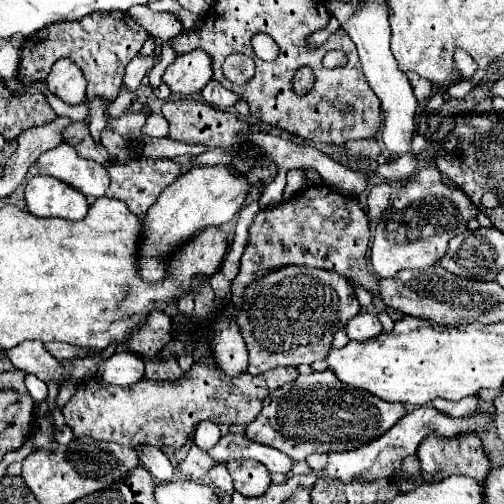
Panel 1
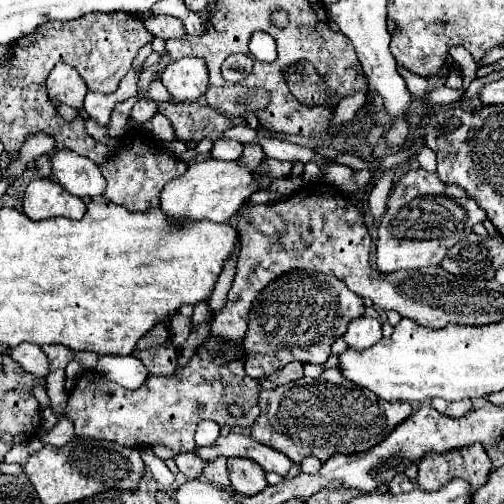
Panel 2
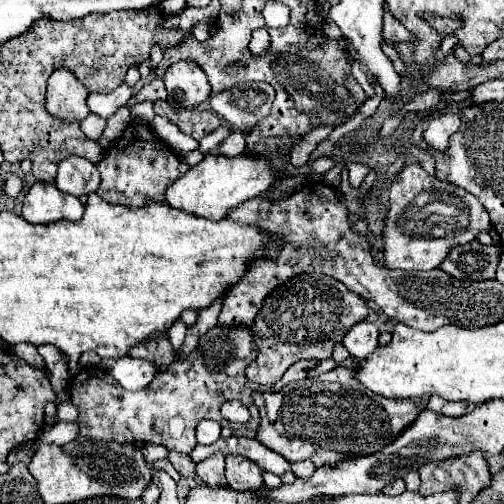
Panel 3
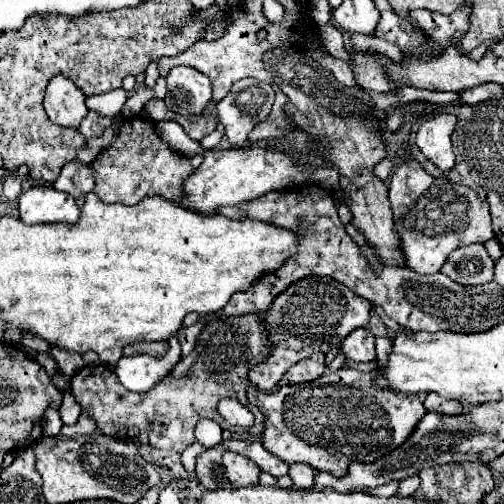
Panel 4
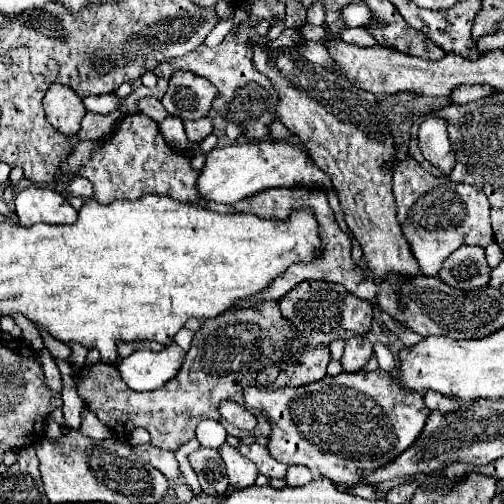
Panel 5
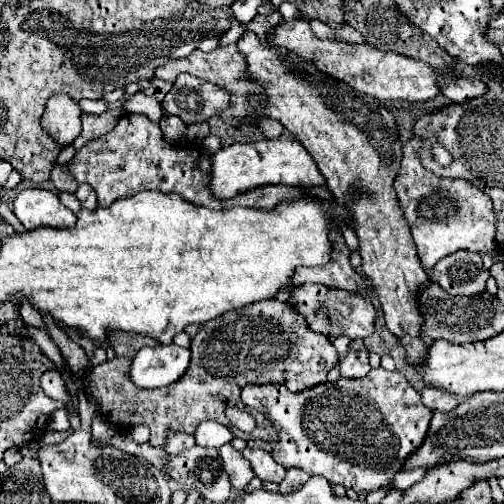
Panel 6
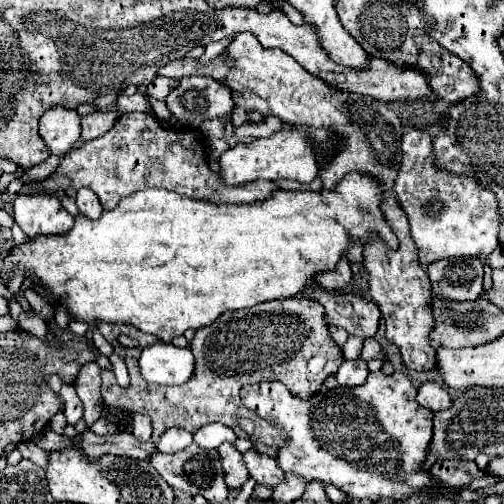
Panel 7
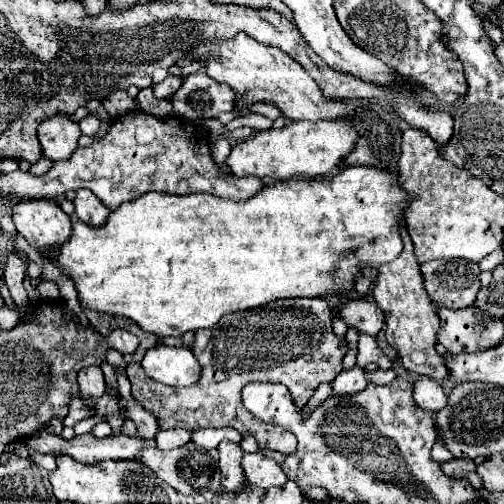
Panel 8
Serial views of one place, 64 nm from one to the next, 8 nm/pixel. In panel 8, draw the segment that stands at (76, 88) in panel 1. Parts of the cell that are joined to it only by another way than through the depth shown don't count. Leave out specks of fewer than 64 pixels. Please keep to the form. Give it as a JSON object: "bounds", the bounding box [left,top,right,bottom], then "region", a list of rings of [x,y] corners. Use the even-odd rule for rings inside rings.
{"bounds":[38,114,78,162],"region":[[[54,114],[46,118],[38,128],[38,140],[44,150],[44,156],[54,162],[70,158],[70,154],[78,146],[78,138],[78,122],[74,122],[68,114]]]}

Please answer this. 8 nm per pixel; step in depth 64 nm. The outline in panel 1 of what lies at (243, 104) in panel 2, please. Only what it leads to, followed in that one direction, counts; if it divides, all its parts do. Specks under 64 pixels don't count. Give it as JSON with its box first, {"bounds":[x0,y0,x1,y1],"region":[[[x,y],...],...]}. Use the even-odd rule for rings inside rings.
{"bounds":[202,80,238,108],"region":[[[210,80],[204,90],[202,90],[202,98],[216,108],[226,108],[226,106],[234,106],[234,102],[238,100],[238,94],[226,90],[224,86],[220,86],[216,80]]]}

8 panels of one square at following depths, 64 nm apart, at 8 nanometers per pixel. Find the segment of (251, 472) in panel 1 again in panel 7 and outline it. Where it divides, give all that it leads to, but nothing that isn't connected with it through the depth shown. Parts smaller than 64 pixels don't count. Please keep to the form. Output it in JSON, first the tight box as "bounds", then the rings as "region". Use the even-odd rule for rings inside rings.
{"bounds":[218,444,250,490],"region":[[[222,444],[218,448],[218,452],[220,452],[220,458],[222,458],[224,478],[226,478],[228,488],[232,488],[232,490],[242,488],[242,484],[250,478],[242,454],[234,448],[234,444]]]}

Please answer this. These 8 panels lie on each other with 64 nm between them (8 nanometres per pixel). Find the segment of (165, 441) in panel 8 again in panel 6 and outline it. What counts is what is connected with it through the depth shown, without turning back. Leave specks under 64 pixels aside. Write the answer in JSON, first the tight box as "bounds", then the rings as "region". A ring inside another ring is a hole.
{"bounds":[164,434,196,456],"region":[[[170,434],[168,436],[168,442],[166,442],[166,446],[164,446],[164,450],[170,454],[170,456],[178,456],[180,452],[184,452],[184,450],[190,450],[192,446],[194,446],[196,442],[194,442],[194,436],[190,436],[190,434]]]}

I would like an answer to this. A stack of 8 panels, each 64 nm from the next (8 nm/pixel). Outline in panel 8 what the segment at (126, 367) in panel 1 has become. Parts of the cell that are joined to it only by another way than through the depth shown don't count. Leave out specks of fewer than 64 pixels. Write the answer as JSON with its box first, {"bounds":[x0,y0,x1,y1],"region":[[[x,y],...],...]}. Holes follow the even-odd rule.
{"bounds":[140,346,200,386],"region":[[[154,346],[144,354],[140,364],[148,378],[168,386],[188,386],[200,376],[200,364],[186,346]]]}

